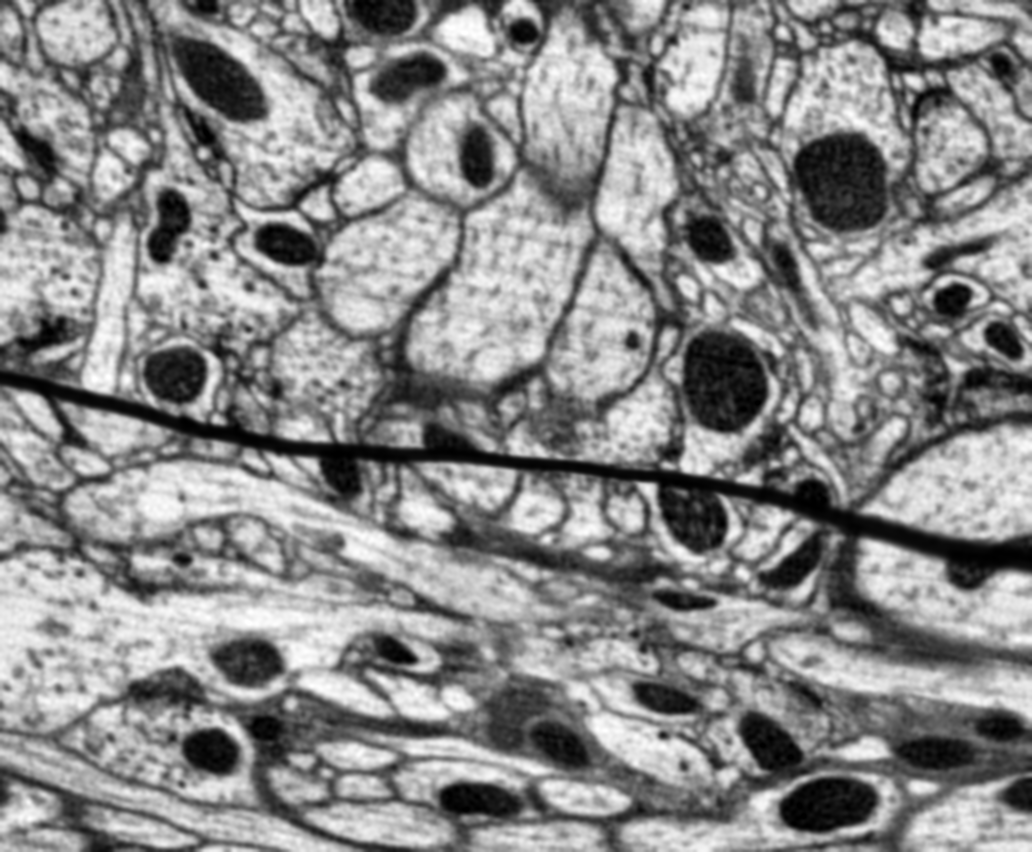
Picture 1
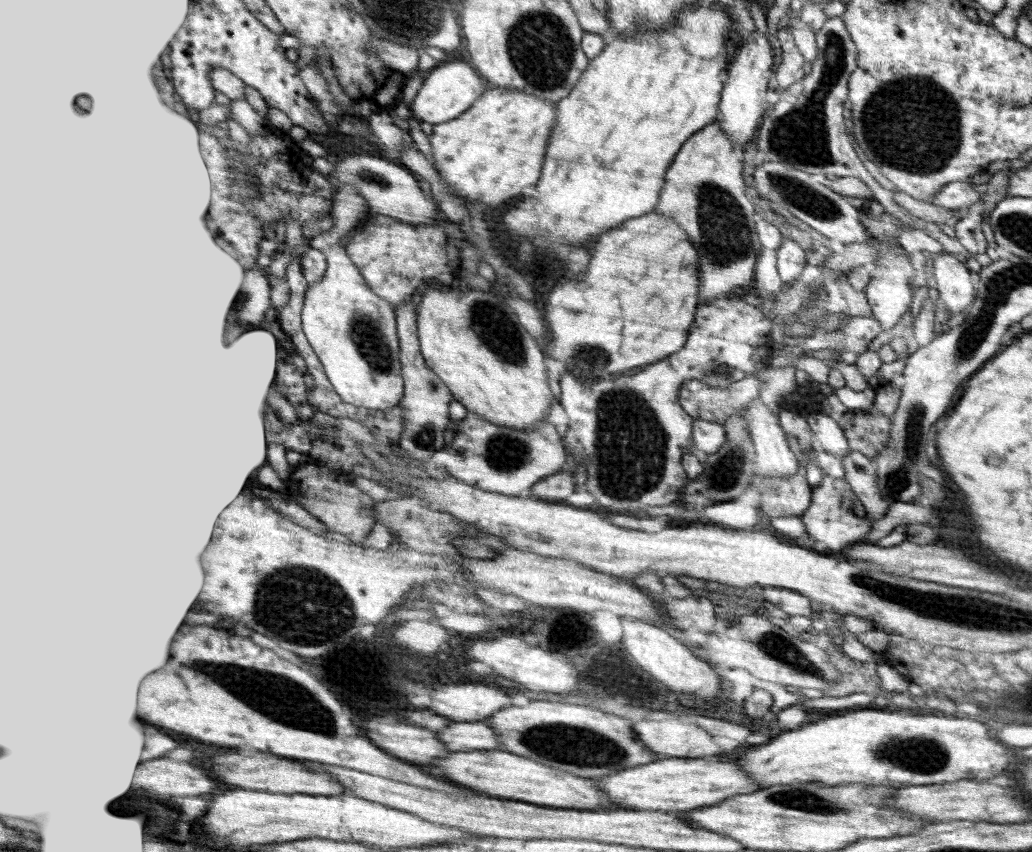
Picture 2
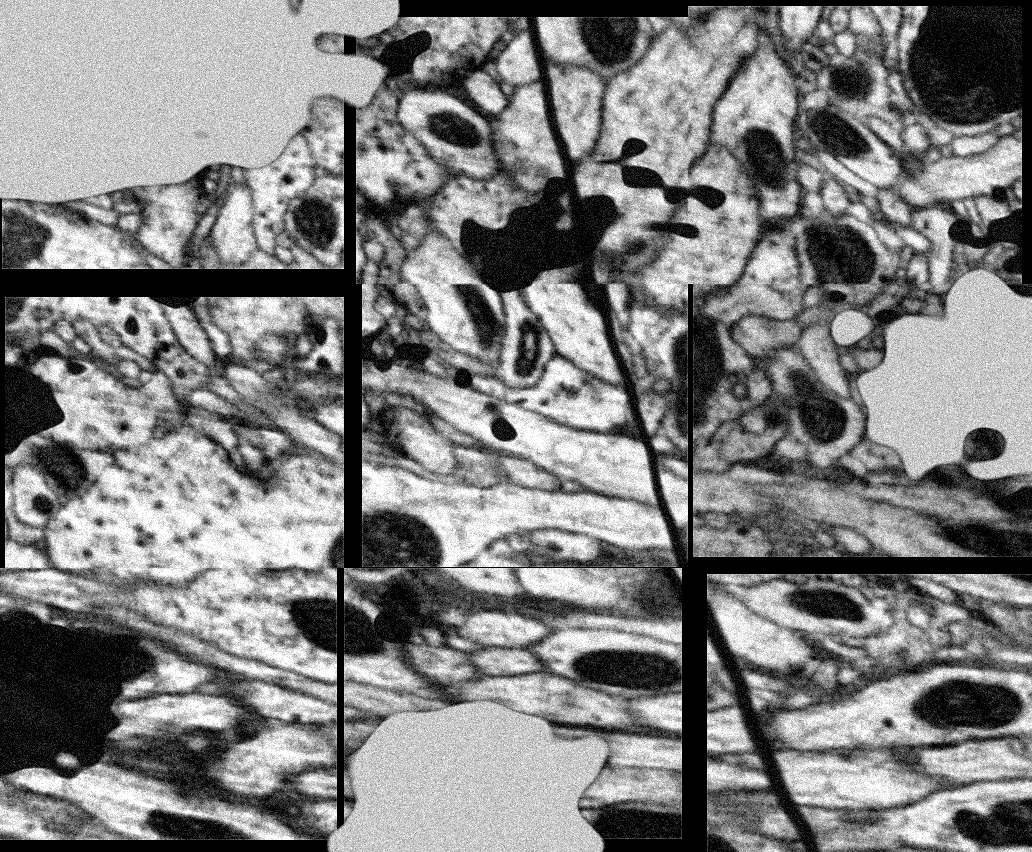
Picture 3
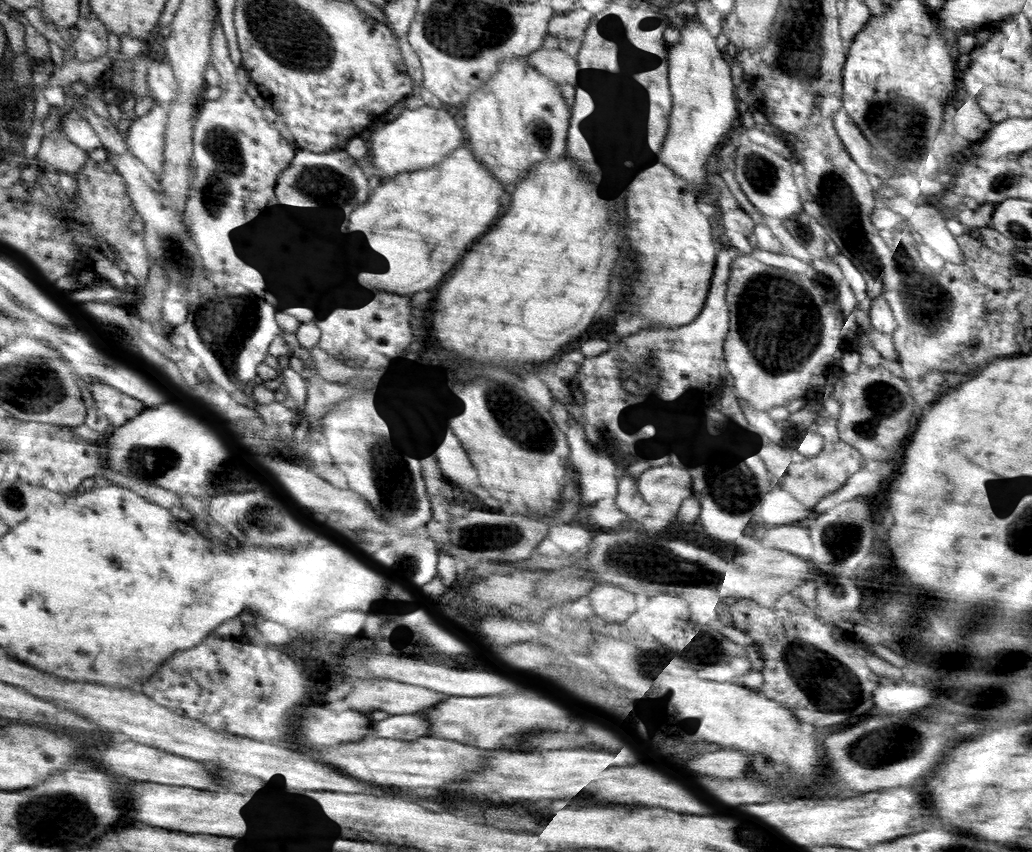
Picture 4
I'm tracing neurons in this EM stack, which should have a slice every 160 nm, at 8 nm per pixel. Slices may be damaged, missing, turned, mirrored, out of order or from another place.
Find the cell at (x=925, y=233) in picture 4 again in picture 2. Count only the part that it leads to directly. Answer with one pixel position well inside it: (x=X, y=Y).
(x=951, y=274)

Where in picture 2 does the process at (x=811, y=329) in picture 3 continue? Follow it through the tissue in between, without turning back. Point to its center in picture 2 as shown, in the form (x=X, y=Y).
(x=775, y=459)

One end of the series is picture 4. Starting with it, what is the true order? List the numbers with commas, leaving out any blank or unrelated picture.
4, 1, 3, 2

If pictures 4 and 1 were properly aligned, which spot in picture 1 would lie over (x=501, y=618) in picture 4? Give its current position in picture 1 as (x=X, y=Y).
(x=465, y=637)

